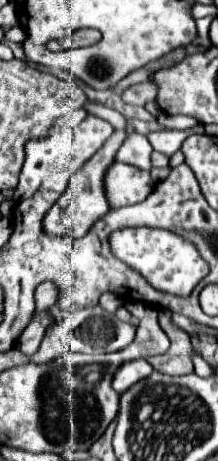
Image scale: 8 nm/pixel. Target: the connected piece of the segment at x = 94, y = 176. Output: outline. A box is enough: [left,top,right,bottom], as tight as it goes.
[44,102,126,238]

